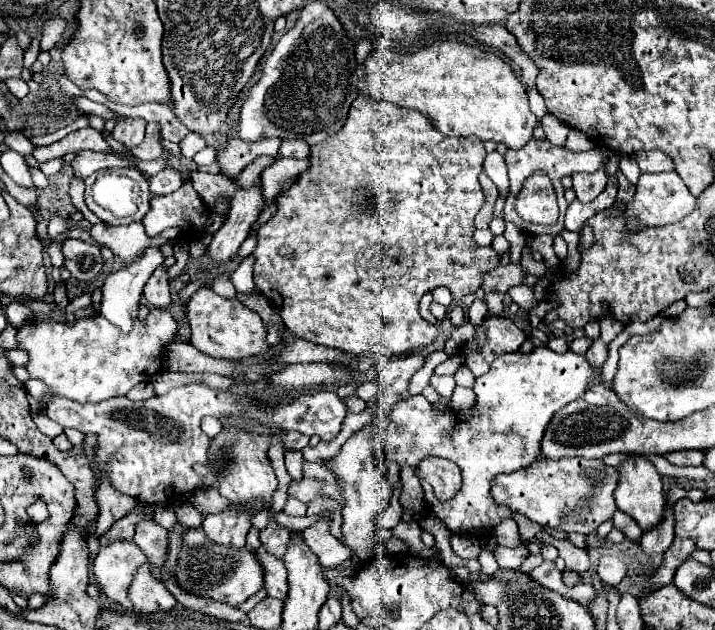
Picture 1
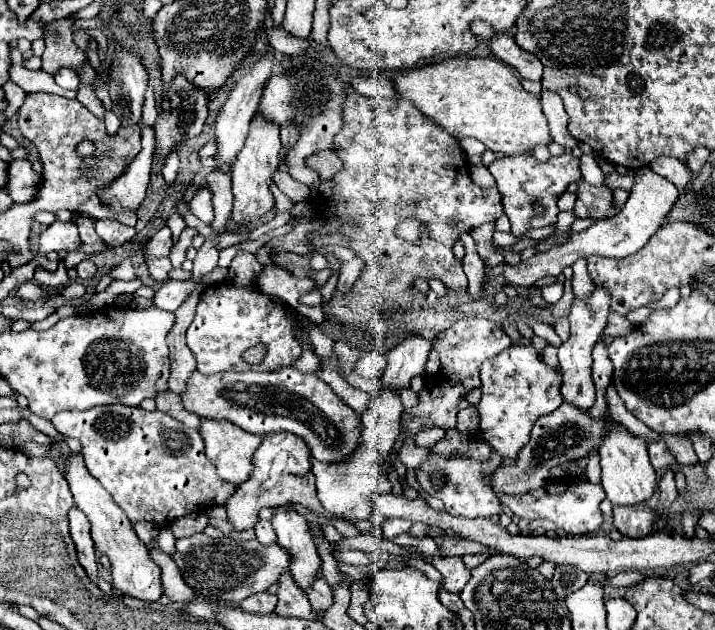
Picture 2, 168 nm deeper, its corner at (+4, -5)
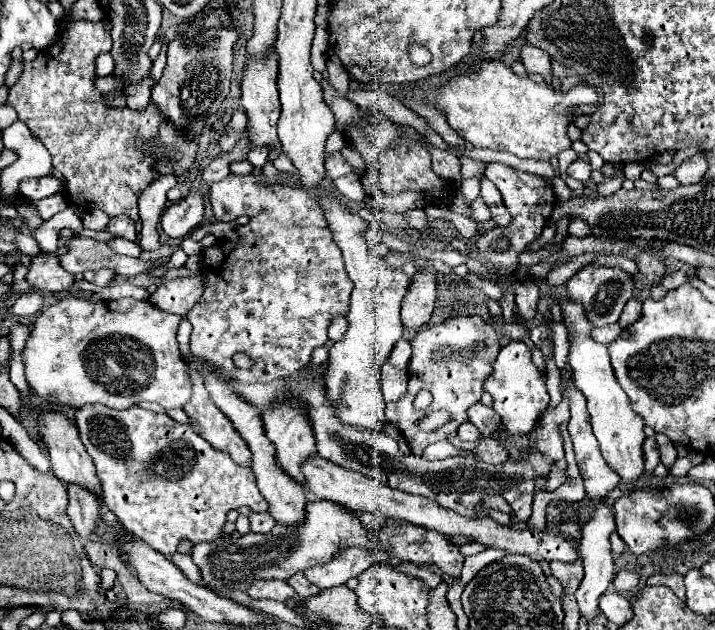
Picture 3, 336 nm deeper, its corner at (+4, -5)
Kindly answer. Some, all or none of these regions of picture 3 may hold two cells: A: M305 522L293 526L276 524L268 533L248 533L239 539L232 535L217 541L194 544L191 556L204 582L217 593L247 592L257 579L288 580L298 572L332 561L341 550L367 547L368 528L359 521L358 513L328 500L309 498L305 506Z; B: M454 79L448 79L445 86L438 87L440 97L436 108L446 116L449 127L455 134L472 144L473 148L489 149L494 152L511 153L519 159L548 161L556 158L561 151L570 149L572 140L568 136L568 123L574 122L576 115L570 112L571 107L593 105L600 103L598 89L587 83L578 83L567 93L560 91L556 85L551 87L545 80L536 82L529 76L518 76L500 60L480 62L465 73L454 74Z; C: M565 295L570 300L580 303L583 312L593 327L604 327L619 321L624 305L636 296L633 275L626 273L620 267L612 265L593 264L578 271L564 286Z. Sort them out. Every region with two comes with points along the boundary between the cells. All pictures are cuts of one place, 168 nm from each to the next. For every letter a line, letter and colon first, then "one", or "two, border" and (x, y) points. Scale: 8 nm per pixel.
A: one
B: one
C: one

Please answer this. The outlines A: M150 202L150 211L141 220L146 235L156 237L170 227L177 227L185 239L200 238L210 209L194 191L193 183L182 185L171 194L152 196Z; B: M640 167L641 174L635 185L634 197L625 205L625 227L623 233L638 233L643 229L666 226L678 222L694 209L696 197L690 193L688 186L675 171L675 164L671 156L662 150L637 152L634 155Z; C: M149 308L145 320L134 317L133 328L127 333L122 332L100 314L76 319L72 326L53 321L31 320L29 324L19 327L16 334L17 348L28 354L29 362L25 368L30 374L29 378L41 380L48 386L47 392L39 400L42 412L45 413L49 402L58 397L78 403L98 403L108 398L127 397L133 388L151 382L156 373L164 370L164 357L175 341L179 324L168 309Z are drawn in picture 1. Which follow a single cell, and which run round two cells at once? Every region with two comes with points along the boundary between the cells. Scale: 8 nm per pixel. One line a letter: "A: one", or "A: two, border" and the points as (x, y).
A: one
B: two, border (674, 171), (657, 172), (641, 172)
C: one

